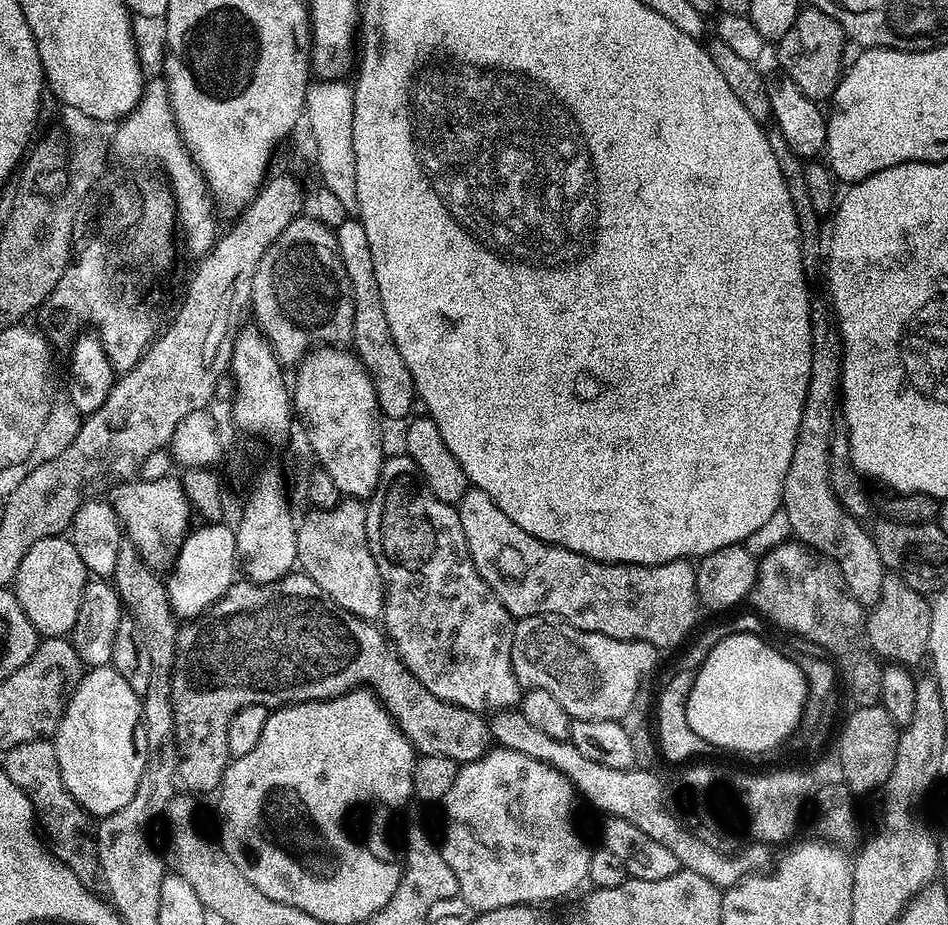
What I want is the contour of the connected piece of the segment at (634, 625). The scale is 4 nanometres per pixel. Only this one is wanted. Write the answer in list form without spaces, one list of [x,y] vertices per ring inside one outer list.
[[[471,486],[466,490],[466,494],[462,494],[460,503],[455,505],[455,510],[460,516],[462,534],[466,534],[466,546],[470,550],[478,574],[490,586],[490,590],[494,590],[494,594],[502,602],[502,606],[506,606],[506,610],[514,618],[526,616],[559,618],[566,621],[567,624],[572,624],[575,628],[581,628],[587,632],[606,634],[610,638],[618,638],[619,640],[645,640],[647,644],[653,644],[656,649],[664,650],[664,648],[672,648],[675,644],[682,643],[687,638],[688,631],[695,626],[696,615],[702,612],[702,605],[696,593],[696,569],[688,560],[671,560],[665,564],[603,564],[597,560],[591,560],[577,552],[547,544],[530,534],[526,534],[526,530],[522,530],[522,526],[510,522],[510,518],[506,518],[506,514],[502,514],[502,510],[498,510],[494,498],[490,498],[490,494],[486,494],[486,490],[478,490]]]

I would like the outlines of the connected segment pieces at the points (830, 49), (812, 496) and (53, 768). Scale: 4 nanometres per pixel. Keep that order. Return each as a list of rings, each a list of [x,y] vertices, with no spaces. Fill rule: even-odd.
[[[801,7],[798,18],[790,30],[775,45],[780,59],[780,72],[788,76],[806,94],[806,98],[817,102],[827,101],[834,94],[836,82],[845,67],[844,44],[846,37],[842,26],[830,14],[817,8]]]
[[[813,299],[810,386],[806,390],[794,458],[790,458],[790,470],[786,470],[782,515],[790,522],[792,536],[815,552],[830,554],[849,594],[859,604],[871,606],[880,597],[886,569],[882,558],[878,558],[878,546],[872,540],[871,531],[838,502],[828,477],[831,434],[842,400],[840,375],[844,369],[843,359],[844,340],[840,336],[834,309],[827,299]]]
[[[48,738],[22,742],[18,746],[7,749],[3,756],[2,770],[6,774],[6,778],[10,778],[10,782],[14,782],[14,786],[18,786],[18,790],[22,790],[22,794],[26,794],[26,798],[30,798],[33,813],[38,817],[39,827],[42,832],[42,827],[44,827],[44,832],[48,835],[49,841],[47,840],[47,843],[50,845],[52,855],[64,863],[82,883],[89,886],[95,885],[95,880],[97,883],[101,879],[100,853],[97,841],[94,836],[92,840],[91,834],[88,833],[90,813],[77,802],[74,794],[70,794],[70,790],[66,790],[66,782],[62,782],[62,770],[58,770],[58,754],[56,753],[55,743]]]

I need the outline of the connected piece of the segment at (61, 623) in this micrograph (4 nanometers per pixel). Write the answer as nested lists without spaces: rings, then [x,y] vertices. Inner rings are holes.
[[[61,534],[42,538],[26,550],[26,558],[22,558],[22,566],[16,571],[14,591],[22,610],[26,610],[26,618],[30,618],[41,637],[67,637],[76,624],[89,579],[82,558],[78,558],[78,550],[74,550],[67,535]]]

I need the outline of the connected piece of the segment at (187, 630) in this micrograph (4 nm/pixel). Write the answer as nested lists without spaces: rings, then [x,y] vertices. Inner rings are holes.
[[[293,570],[280,580],[256,584],[240,578],[213,605],[195,619],[179,625],[176,633],[176,661],[172,667],[172,705],[174,726],[180,752],[180,779],[189,793],[215,793],[230,763],[226,746],[226,730],[230,718],[246,706],[261,704],[270,710],[286,704],[311,700],[329,700],[354,688],[365,687],[376,693],[411,742],[417,753],[441,756],[463,766],[482,758],[493,743],[490,724],[479,712],[454,706],[442,698],[434,698],[422,682],[400,661],[385,633],[373,621],[363,620],[339,608],[314,582],[314,578]]]

